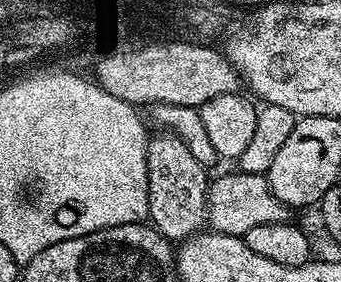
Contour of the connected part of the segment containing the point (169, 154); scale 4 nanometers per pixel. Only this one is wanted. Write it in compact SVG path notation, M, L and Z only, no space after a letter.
M165 131L148 142L147 187L149 188L149 221L170 242L180 243L204 230L209 208L211 177L187 147L172 133Z

